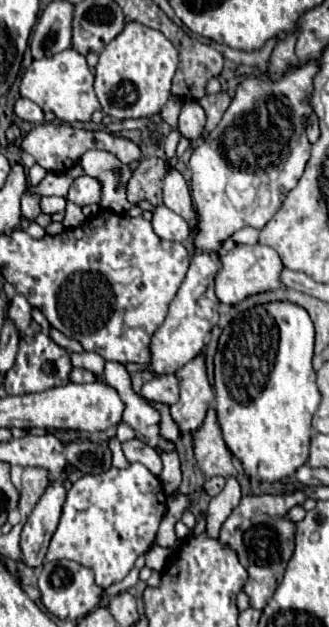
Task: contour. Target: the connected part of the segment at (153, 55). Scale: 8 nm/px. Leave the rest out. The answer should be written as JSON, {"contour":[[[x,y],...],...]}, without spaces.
{"contour":[[[131,21],[99,55],[95,67],[95,93],[103,111],[115,119],[151,117],[171,97],[171,79],[177,69],[173,43],[157,29]]]}

